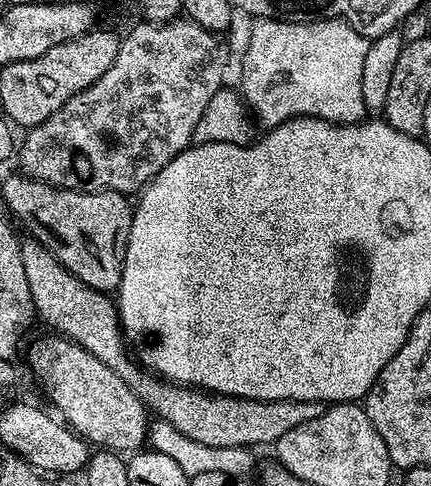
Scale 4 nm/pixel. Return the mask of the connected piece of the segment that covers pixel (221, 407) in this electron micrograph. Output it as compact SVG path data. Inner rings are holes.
M22 240L21 258L23 271L27 275L27 287L31 287L36 316L40 320L42 317L53 328L50 330L54 334L74 341L83 347L83 351L89 351L95 355L95 359L107 363L107 367L111 367L111 371L115 371L115 375L119 375L119 379L123 379L123 383L135 391L150 414L175 427L175 431L181 431L187 439L207 443L207 447L273 447L279 439L283 439L283 435L287 435L287 431L311 419L319 419L327 408L324 401L256 401L228 397L222 393L206 393L188 385L175 385L171 381L158 379L131 356L112 296L87 287L87 283L67 271L67 267L63 267L59 259L55 259L55 255L51 255L51 251L44 249L38 241Z

